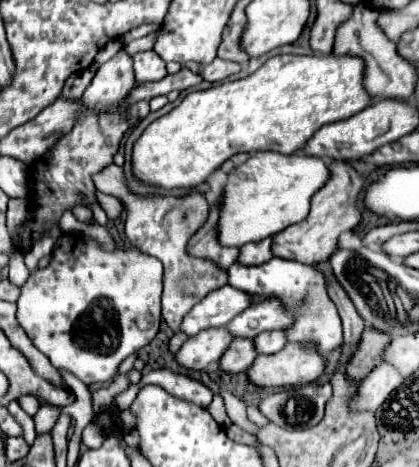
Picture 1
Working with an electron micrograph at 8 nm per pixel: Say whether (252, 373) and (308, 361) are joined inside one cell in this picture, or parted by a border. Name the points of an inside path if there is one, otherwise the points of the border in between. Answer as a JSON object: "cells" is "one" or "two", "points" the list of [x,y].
{"cells":"one","points":[[301,359]]}

